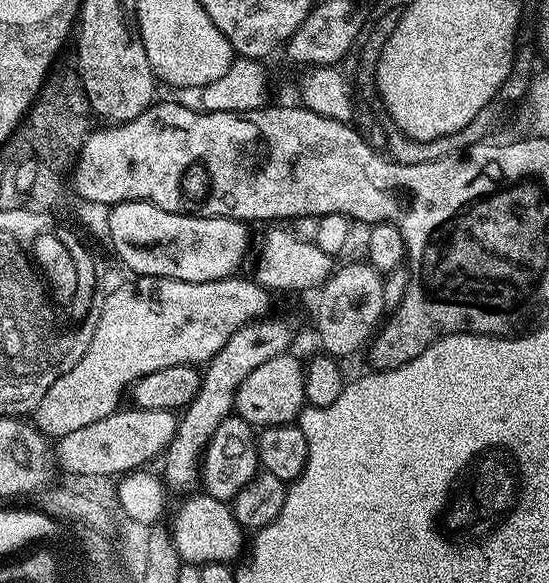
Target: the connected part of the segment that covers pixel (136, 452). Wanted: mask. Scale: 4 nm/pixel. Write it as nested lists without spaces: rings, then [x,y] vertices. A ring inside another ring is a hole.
[[[131,406],[130,411],[122,410],[116,409],[108,417],[100,417],[100,421],[92,421],[92,425],[84,425],[84,429],[76,429],[57,440],[58,455],[74,477],[121,477],[145,468],[165,452],[178,431],[180,419],[173,411],[140,409],[136,406]]]

